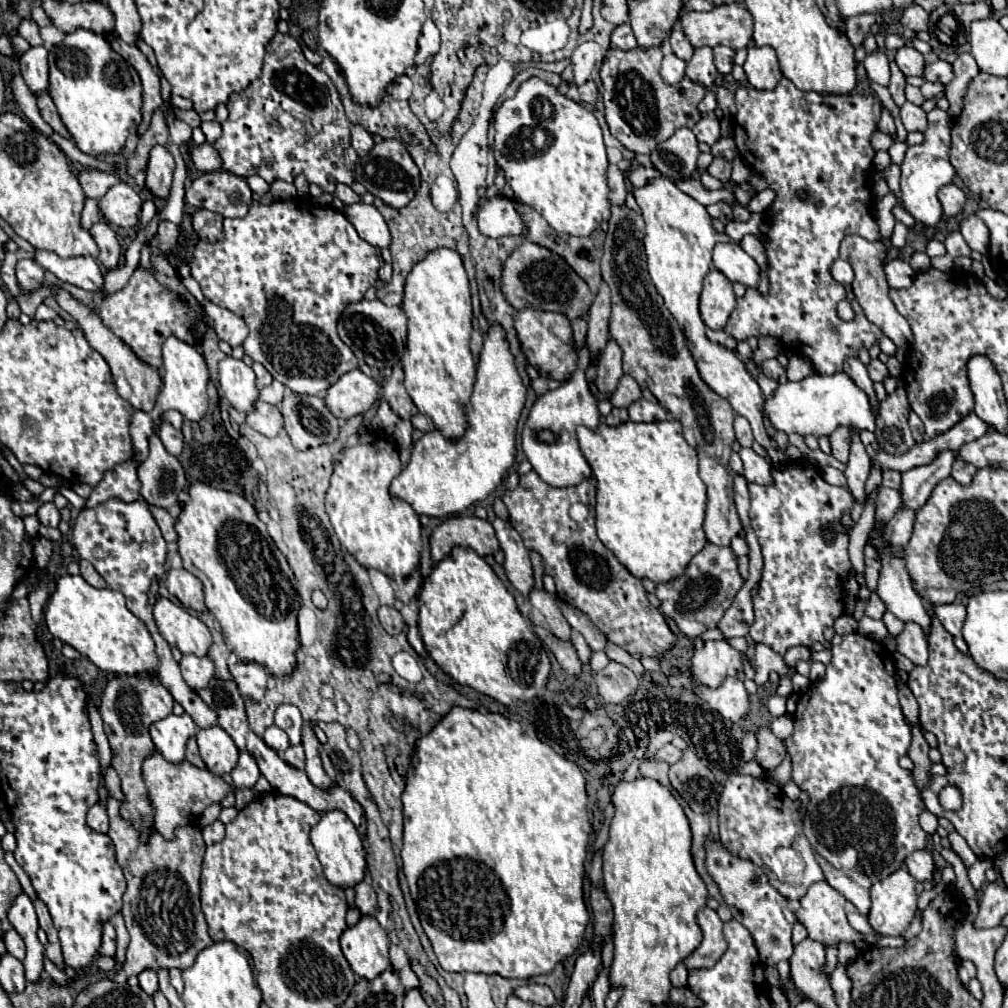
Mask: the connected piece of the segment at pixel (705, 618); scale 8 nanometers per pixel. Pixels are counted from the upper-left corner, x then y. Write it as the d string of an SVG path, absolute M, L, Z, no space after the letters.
M706 543L704 549L690 559L682 575L656 585L656 597L660 599L660 611L674 619L684 635L698 637L718 625L742 585L744 579L738 573L738 555L730 547Z

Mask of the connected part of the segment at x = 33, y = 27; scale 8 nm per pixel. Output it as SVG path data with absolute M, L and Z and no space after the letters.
M24 19L22 23L20 23L20 27L18 27L18 33L32 45L32 47L36 47L36 45L42 45L42 39L40 39L40 29L38 29L38 25L32 21L32 19Z

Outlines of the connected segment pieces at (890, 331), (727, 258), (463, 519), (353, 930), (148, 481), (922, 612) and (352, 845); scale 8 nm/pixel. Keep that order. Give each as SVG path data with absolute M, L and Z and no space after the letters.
M850 235L842 241L840 245L840 257L846 259L852 267L854 267L854 283L852 283L852 291L856 295L856 301L860 303L860 307L864 309L864 315L870 319L870 323L878 325L882 329L882 333L886 337L890 337L896 347L900 349L908 349L910 343L912 343L912 331L910 331L910 325L908 321L896 311L892 299L888 297L888 283L886 283L886 277L884 277L884 267L882 267L882 259L884 259L884 253L886 253L886 247L880 243L880 241L866 241L858 235Z
M716 243L712 253L712 265L730 281L740 281L746 287L758 287L758 263L736 243Z
M468 515L448 517L442 525L434 529L434 535L430 537L434 561L446 559L454 547L472 549L480 557L494 555L500 549L492 523Z
M362 917L340 937L342 953L352 971L362 979L376 979L390 967L390 939L374 917Z
M154 421L154 433L148 437L148 457L138 467L142 483L140 495L148 505L170 509L178 503L178 493L186 487L186 475L180 461L170 455L158 439L158 423Z
M888 549L878 551L878 555L882 561L882 569L880 569L880 579L878 579L876 591L878 591L880 599L884 601L886 609L904 623L908 623L908 621L918 623L922 627L922 631L928 635L928 631L932 627L932 619L928 615L926 605L912 589L904 561L890 555Z
M342 811L324 813L320 823L312 829L310 837L312 837L312 845L318 853L318 859L324 867L324 875L334 887L342 887L342 889L356 887L364 879L364 873L366 873L364 843L362 843L362 837L358 835L354 823L350 823L350 819L346 817L346 813L342 813Z

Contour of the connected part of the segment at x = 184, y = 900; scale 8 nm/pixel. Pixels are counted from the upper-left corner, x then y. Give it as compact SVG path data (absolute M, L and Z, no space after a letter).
M108 797L110 839L116 845L116 859L126 877L122 915L130 933L123 969L112 980L123 985L132 975L146 969L188 969L196 955L206 949L212 939L200 909L200 867L206 843L198 827L186 825L176 829L176 839L166 841L158 831L152 831L148 845L140 843L138 831L118 815L120 803Z

